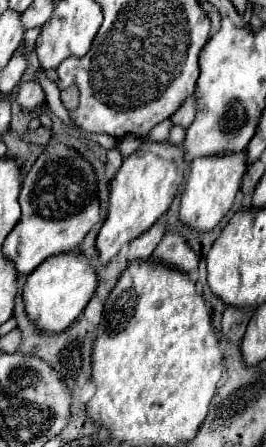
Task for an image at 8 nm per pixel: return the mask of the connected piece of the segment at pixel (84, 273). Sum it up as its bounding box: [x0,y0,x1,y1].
[24,252,98,334]

